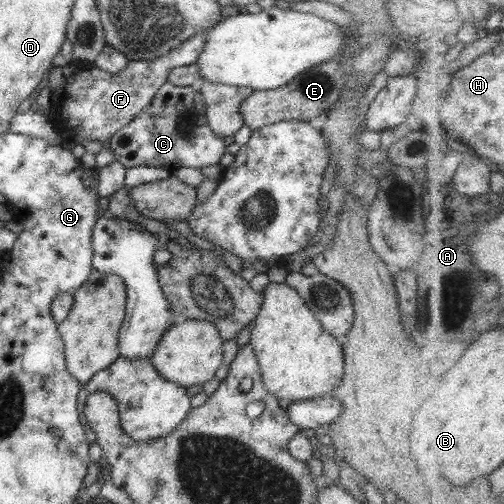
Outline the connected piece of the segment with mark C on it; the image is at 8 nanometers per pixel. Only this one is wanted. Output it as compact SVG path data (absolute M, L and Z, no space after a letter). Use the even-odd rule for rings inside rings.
M166 82L160 87L152 102L140 114L137 114L130 124L126 124L112 135L107 146L114 153L116 161L126 168L150 166L164 168L172 174L180 167L201 169L204 166L219 164L226 148L223 139L214 133L208 124L206 106L198 87L174 86L170 82Z

